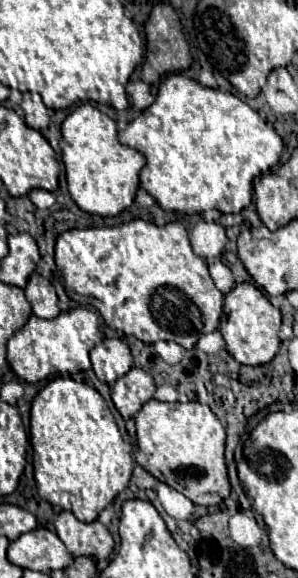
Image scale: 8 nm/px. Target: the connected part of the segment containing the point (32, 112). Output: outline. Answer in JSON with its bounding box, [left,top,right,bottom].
[22,92,50,130]

